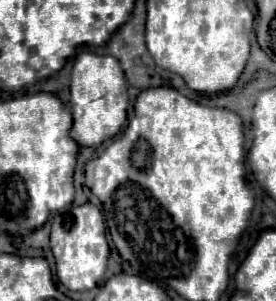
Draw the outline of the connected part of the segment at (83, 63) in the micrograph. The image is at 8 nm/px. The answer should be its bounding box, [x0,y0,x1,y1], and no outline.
[70,53,129,147]

